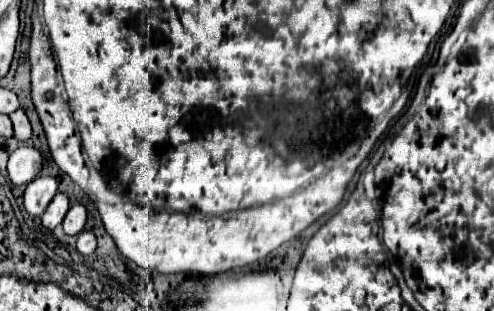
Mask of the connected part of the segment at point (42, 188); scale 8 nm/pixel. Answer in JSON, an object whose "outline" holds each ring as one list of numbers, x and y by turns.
{"outline":[[37,177,33,179,25,193,23,193,23,205,31,217,41,215,47,209,47,203,57,193,57,181,53,177]]}

